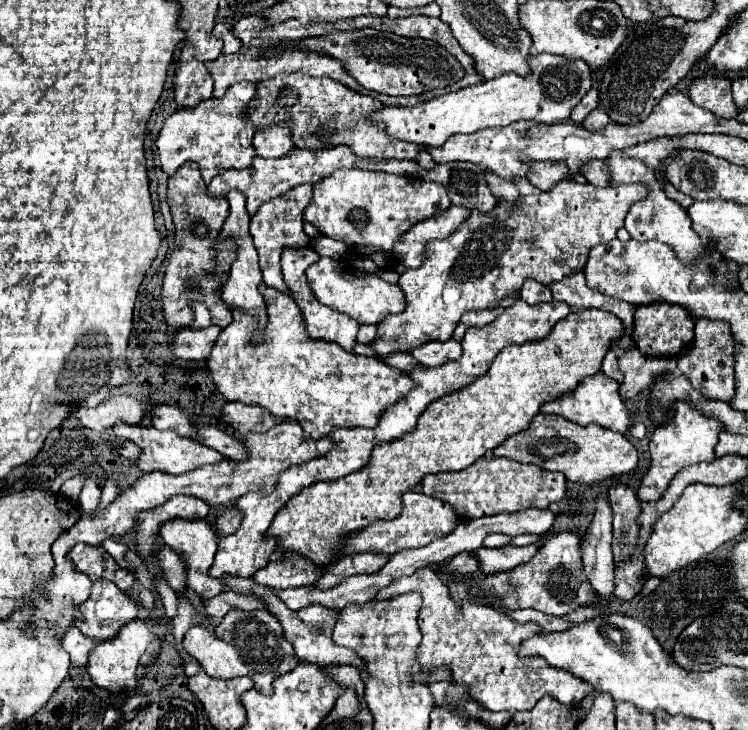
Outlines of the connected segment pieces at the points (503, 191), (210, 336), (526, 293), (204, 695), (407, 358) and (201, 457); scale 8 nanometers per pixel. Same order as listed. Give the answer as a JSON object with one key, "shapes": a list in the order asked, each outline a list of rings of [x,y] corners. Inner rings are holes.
{"shapes":[[[[485,172],[485,180],[487,180],[491,192],[495,194],[495,198],[499,198],[499,200],[509,200],[509,202],[513,202],[513,200],[517,198],[517,188],[513,186],[511,180],[499,178],[499,176],[495,176],[493,172]]],[[[209,326],[201,330],[189,330],[183,328],[173,338],[175,344],[175,356],[185,360],[203,360],[211,354],[211,348],[219,336],[219,326]]],[[[525,280],[521,288],[521,298],[527,304],[537,304],[537,302],[551,302],[553,296],[549,292],[549,286],[537,282],[537,280]]],[[[199,670],[187,680],[187,686],[201,700],[207,714],[239,714],[241,694],[253,688],[253,680],[213,680],[211,676],[205,676],[203,670]]],[[[394,352],[382,360],[388,365],[404,372],[411,372],[416,364],[418,364],[417,360],[409,353]]],[[[115,424],[115,436],[119,438],[127,438],[131,442],[135,442],[143,452],[137,460],[137,466],[143,470],[143,472],[165,472],[165,474],[183,474],[191,468],[197,468],[201,464],[209,464],[209,462],[221,462],[225,460],[227,456],[219,454],[217,450],[213,448],[207,448],[205,444],[197,442],[197,440],[191,440],[191,438],[183,438],[183,436],[177,436],[177,432],[161,432],[153,426],[129,426],[129,424]]]]}

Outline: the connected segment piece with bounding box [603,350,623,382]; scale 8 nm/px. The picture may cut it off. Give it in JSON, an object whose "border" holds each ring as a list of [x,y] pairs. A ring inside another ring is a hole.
{"border":[[[609,350],[607,356],[605,356],[605,360],[603,360],[603,372],[609,374],[617,382],[621,382],[621,378],[623,378],[623,374],[619,372],[619,366],[617,366],[617,356],[615,356],[613,350]]]}

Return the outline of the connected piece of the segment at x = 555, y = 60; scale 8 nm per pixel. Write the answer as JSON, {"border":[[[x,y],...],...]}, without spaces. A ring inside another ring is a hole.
{"border":[[[537,54],[529,58],[531,76],[521,78],[505,74],[485,84],[473,84],[439,98],[425,100],[413,108],[381,106],[369,114],[369,122],[385,124],[389,138],[413,142],[417,146],[443,146],[453,134],[473,134],[483,128],[509,126],[521,118],[543,124],[557,124],[569,118],[581,96],[591,88],[591,70],[583,60],[567,60],[555,54]]]}

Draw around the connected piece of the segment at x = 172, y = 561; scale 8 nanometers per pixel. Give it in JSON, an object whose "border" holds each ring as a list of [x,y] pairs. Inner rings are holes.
{"border":[[[167,546],[159,548],[155,556],[159,560],[159,566],[161,566],[169,586],[179,594],[185,588],[185,564],[183,564],[183,560]]]}

